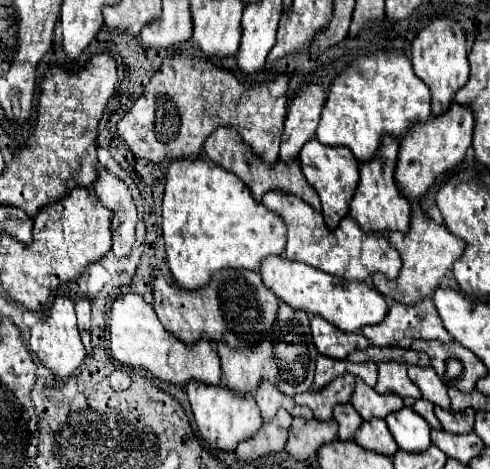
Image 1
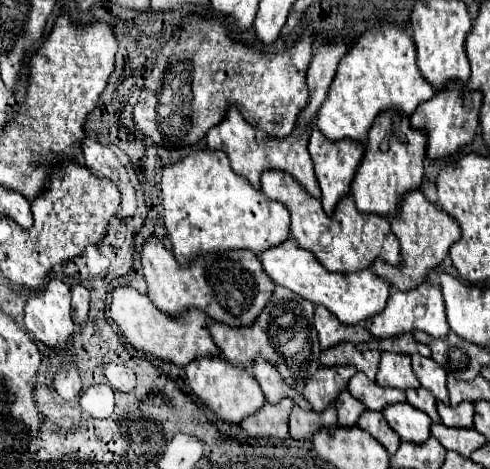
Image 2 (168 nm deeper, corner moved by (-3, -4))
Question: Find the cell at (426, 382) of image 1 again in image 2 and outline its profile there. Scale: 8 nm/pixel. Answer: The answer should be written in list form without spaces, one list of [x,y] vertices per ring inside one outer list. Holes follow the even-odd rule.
[[[412,354],[412,368],[414,368],[414,374],[418,376],[420,384],[424,388],[428,388],[438,400],[448,404],[446,372],[442,370],[442,366],[438,366],[438,362],[434,362],[432,358],[424,358],[420,354]]]

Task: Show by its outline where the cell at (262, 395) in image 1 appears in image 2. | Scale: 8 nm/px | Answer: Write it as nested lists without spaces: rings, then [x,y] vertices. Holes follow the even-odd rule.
[[[256,358],[254,360],[254,366],[250,368],[252,374],[256,376],[256,380],[260,382],[262,386],[262,392],[266,396],[266,400],[270,404],[276,404],[280,402],[284,396],[290,396],[298,406],[302,406],[304,410],[312,410],[310,402],[306,402],[300,392],[292,386],[286,386],[286,382],[282,382],[282,376],[278,374],[278,370],[274,370],[274,366],[270,366],[270,362],[266,362],[264,358]]]

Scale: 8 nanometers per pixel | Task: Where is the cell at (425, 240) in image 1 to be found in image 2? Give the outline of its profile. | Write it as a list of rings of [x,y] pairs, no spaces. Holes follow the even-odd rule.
[[[414,190],[414,194],[406,194],[406,198],[402,198],[402,218],[392,218],[390,224],[392,232],[400,242],[402,262],[400,266],[390,266],[388,262],[376,258],[372,268],[376,270],[378,276],[388,280],[398,290],[412,290],[418,284],[422,284],[426,274],[440,266],[440,262],[448,256],[450,246],[460,238],[458,222],[450,218],[450,214],[428,202],[420,190]]]

